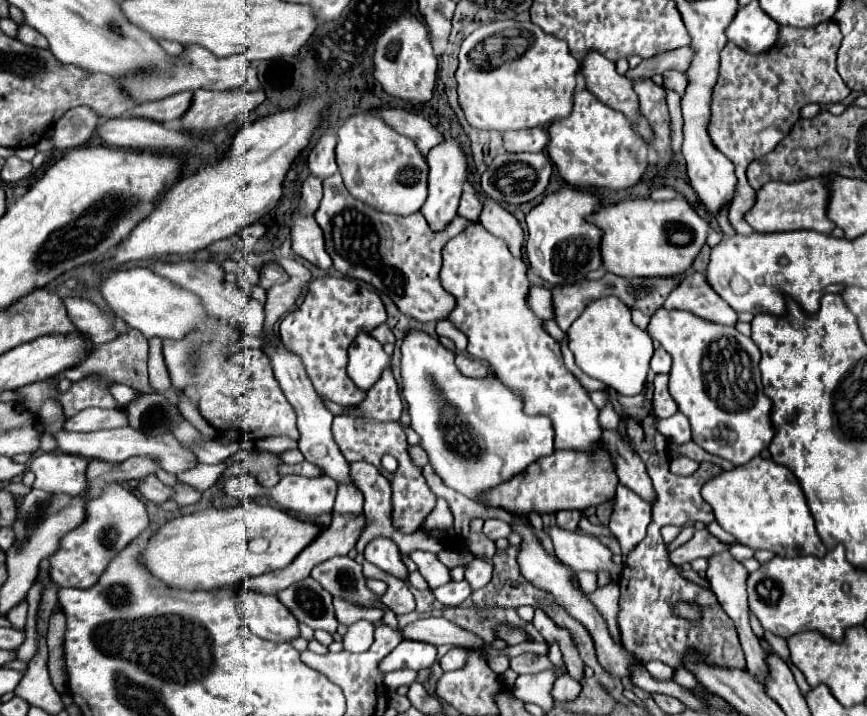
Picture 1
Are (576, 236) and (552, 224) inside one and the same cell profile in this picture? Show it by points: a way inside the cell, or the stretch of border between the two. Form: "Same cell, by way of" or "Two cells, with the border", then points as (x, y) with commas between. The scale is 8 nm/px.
Same cell, by way of (566, 231)

